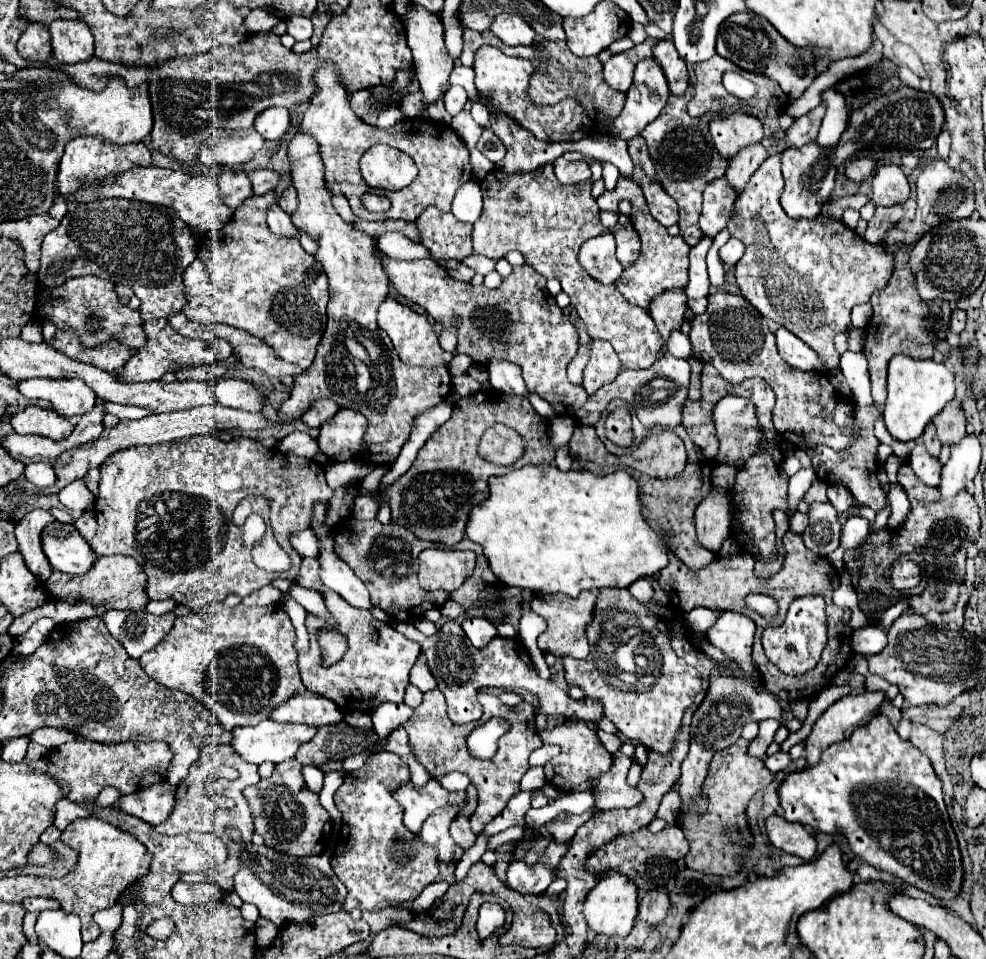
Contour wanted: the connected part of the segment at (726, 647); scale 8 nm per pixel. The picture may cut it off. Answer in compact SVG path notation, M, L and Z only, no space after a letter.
M721 613L719 619L705 631L705 637L709 643L719 647L721 651L727 651L735 659L735 663L743 663L755 679L759 679L757 667L751 661L751 647L753 647L753 635L755 635L755 623L741 615L741 613Z

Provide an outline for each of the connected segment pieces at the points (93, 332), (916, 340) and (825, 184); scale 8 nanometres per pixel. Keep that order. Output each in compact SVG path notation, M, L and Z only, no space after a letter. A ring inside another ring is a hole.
M93 275L73 277L63 285L53 287L49 291L49 301L39 303L37 315L51 321L59 331L75 331L79 341L91 349L115 339L117 343L125 345L131 353L135 353L147 343L147 335L143 331L143 321L139 313L127 305L119 305L117 295L113 293L113 283ZM93 337L97 337L97 341L93 341Z
M901 251L897 255L897 265L895 265L895 273L889 279L889 283L883 287L883 291L877 293L877 297L871 297L871 305L873 305L873 317L867 325L867 343L863 353L869 359L869 375L871 375L871 385L873 385L873 401L877 405L885 403L885 381L887 381L887 363L893 355L909 355L913 359L931 359L933 355L933 343L937 339L935 331L933 331L933 323L935 319L939 319L939 315L951 315L951 307L949 303L935 299L931 303L923 303L923 299L919 299L917 291L915 291L915 277L911 275L909 267L909 253Z
M909 85L891 91L889 95L879 95L869 99L859 109L851 113L851 121L843 131L835 147L821 147L817 141L809 141L801 149L787 149L781 153L785 191L781 195L781 205L789 217L815 217L821 211L823 201L833 191L835 175L839 167L859 157L865 151L915 151L931 149L945 125L945 111L935 93L919 91Z

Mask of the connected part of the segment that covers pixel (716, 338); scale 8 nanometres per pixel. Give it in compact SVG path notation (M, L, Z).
M717 289L715 293L707 295L707 299L707 311L703 315L693 317L691 321L689 339L693 345L693 355L703 363L713 365L719 375L731 385L743 383L749 377L765 379L775 389L777 403L773 409L773 423L785 439L797 437L795 443L799 447L825 443L837 453L845 451L855 441L855 437L841 433L841 429L829 421L829 413L835 401L839 399L837 391L829 381L829 375L803 373L793 367L787 367L787 363L783 363L777 353L775 335L769 329L767 321L743 295Z

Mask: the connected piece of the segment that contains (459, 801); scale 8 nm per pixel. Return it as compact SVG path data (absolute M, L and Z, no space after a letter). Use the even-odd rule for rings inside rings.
M429 781L423 787L413 787L411 783L399 787L395 791L395 799L403 805L405 809L405 817L403 823L411 833L419 833L425 819L429 815L433 815L437 809L445 807L445 805L453 805L459 811L465 809L465 791L447 791L443 789L437 781Z

